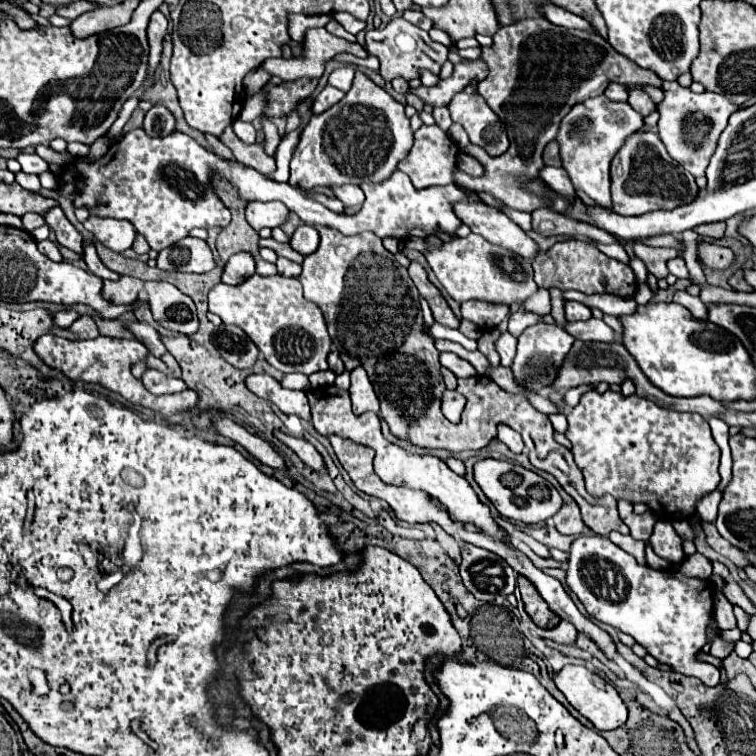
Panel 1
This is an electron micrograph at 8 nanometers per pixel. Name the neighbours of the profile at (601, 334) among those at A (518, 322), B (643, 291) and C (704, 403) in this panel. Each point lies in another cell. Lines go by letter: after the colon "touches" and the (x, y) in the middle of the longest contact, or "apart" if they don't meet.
A: apart
B: apart
C: touches (595, 341)

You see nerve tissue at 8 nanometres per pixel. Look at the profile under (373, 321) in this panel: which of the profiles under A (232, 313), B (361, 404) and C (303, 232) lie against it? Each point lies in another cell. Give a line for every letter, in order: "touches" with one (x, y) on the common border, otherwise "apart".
A: touches (320, 310)
B: touches (373, 385)
C: touches (318, 243)

